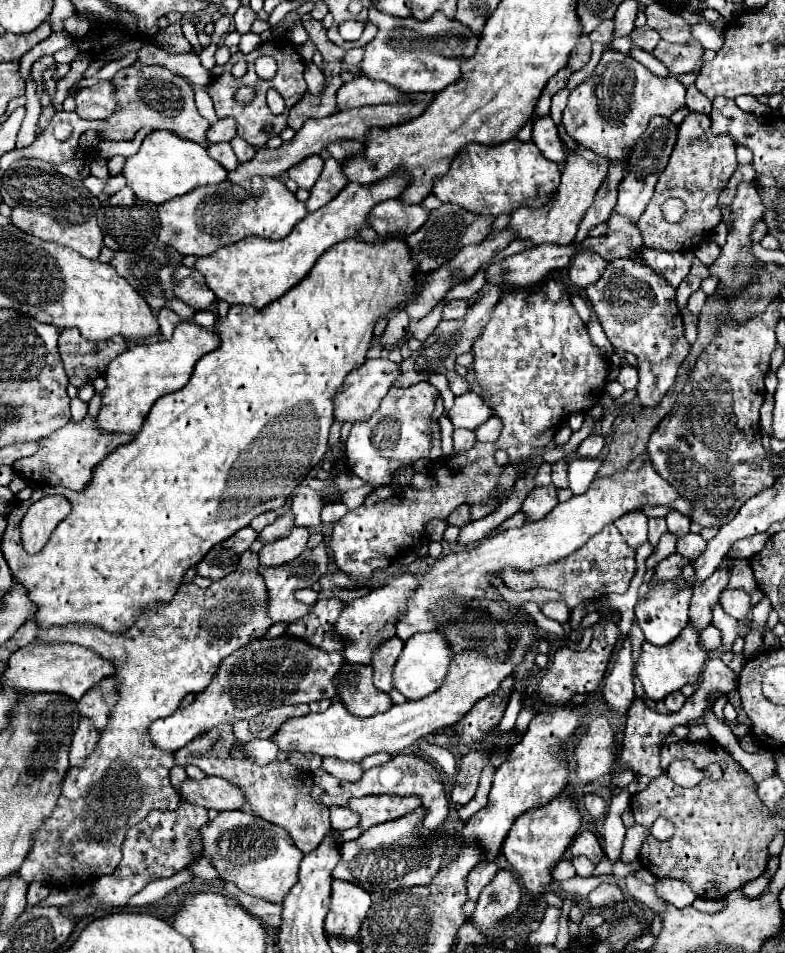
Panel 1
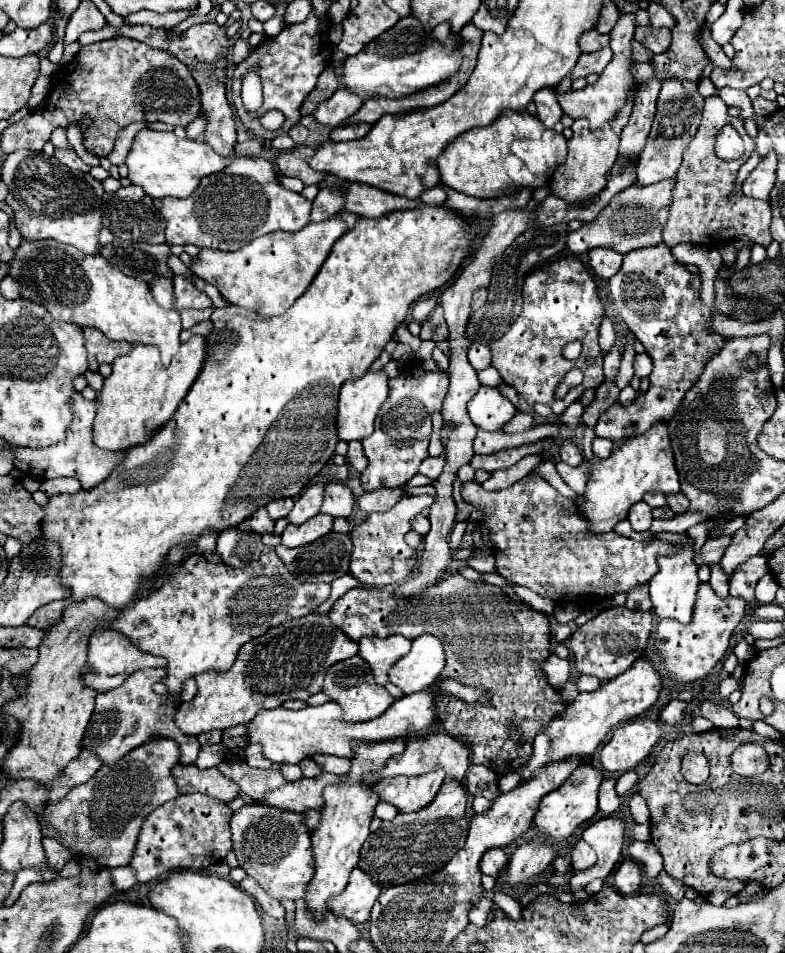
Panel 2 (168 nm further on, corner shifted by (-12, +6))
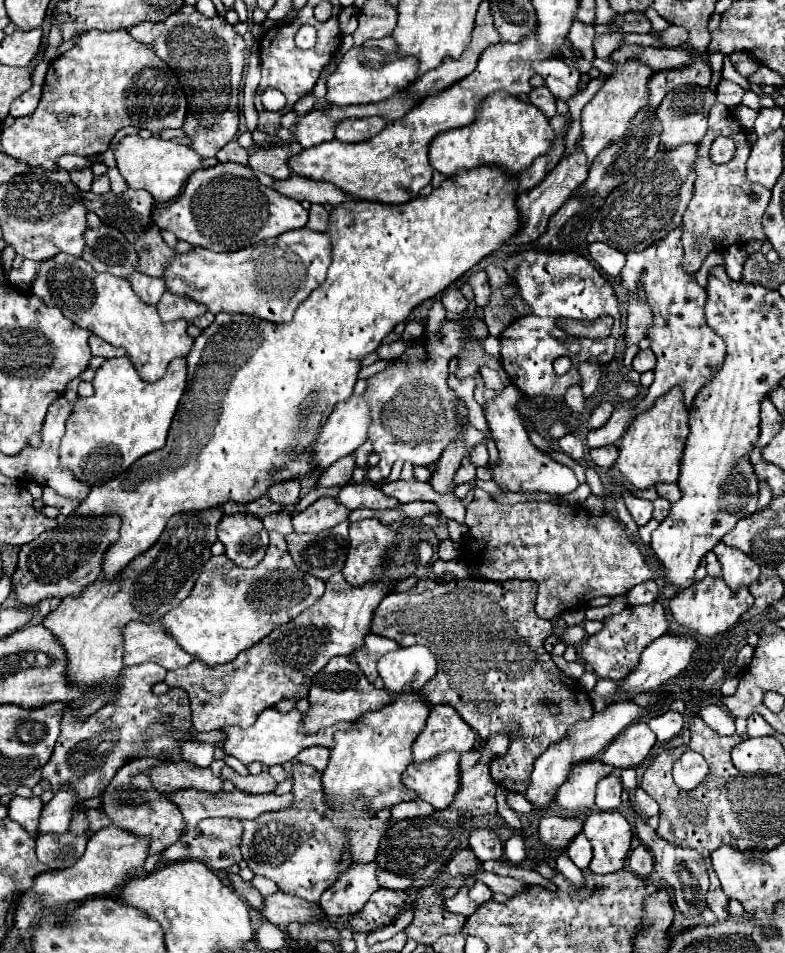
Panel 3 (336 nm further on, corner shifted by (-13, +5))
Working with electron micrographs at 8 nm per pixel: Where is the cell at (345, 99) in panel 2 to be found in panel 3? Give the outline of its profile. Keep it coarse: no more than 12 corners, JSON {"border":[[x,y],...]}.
{"border":[[322,110],[298,118],[292,132],[302,148],[334,140],[336,122]]}

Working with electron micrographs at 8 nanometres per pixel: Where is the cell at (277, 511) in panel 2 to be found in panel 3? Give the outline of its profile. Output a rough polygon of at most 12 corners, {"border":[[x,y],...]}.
{"border":[[298,478],[272,484],[268,496],[280,506],[298,502]]}

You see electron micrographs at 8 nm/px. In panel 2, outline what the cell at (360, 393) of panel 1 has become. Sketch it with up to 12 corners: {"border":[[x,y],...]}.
{"border":[[367,371],[339,395],[339,439],[365,439],[389,395],[389,375]]}

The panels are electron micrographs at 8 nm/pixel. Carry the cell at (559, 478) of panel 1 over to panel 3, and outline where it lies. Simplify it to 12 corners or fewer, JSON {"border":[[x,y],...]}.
{"border":[[566,434],[558,440],[564,454],[580,460],[584,442],[580,436]]}

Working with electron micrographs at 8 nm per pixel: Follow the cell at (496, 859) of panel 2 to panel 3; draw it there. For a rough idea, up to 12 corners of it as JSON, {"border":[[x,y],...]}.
{"border":[[472,830],[470,850],[480,862],[500,860],[504,846],[494,830]]}

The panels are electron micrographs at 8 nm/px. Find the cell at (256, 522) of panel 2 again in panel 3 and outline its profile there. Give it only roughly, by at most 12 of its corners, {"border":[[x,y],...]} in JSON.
{"border":[[268,496],[254,500],[246,506],[256,518],[280,512],[280,504],[272,502]]}

